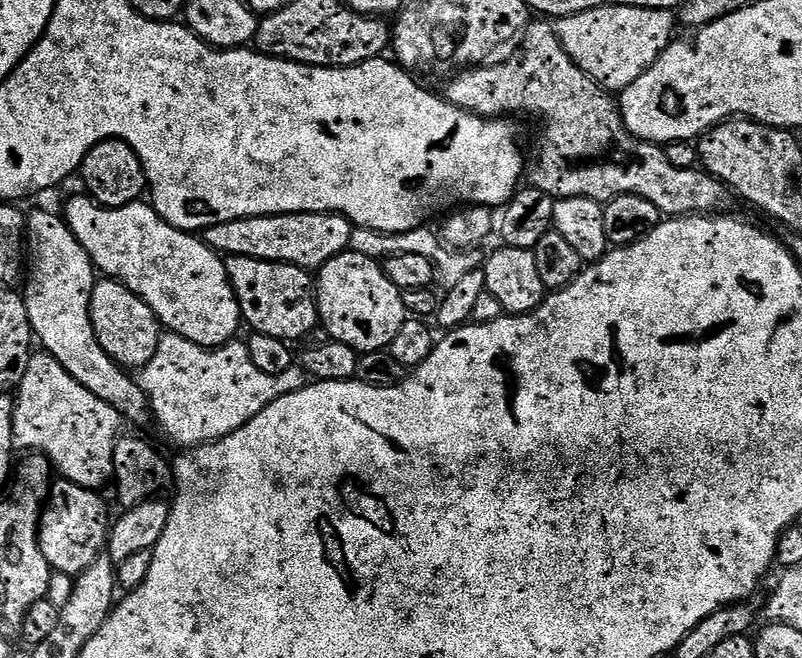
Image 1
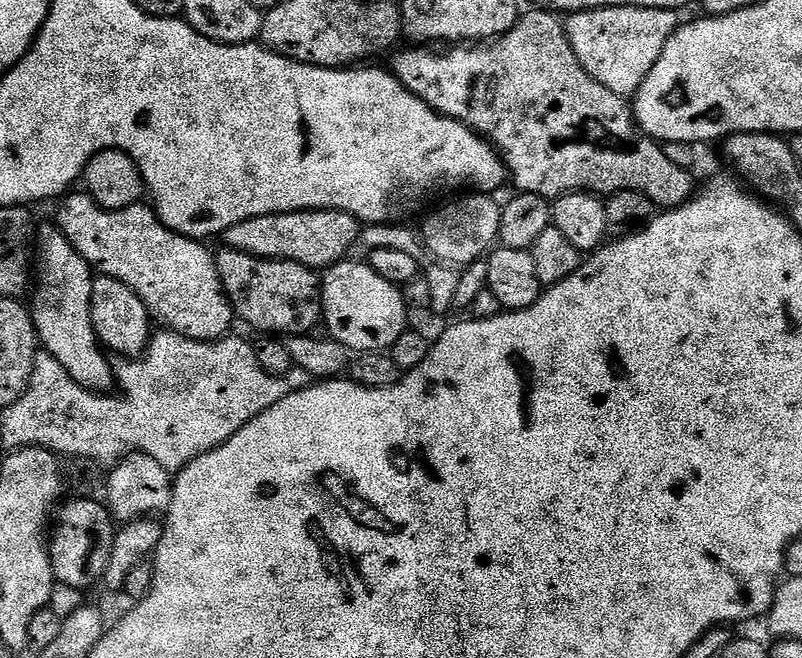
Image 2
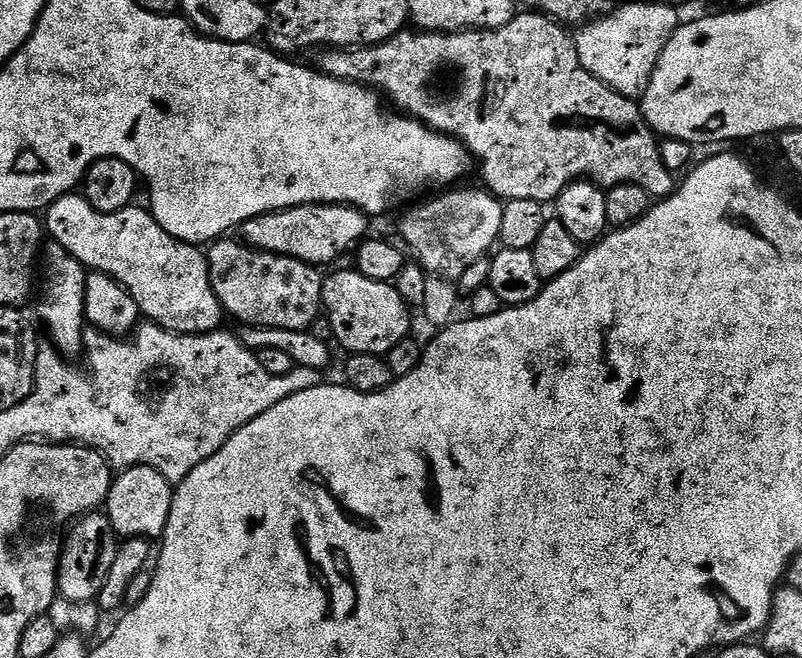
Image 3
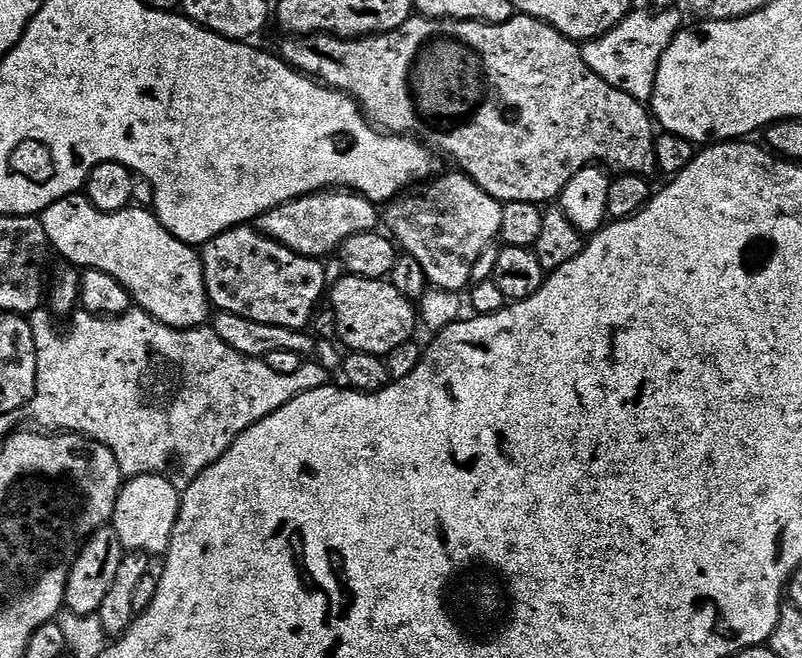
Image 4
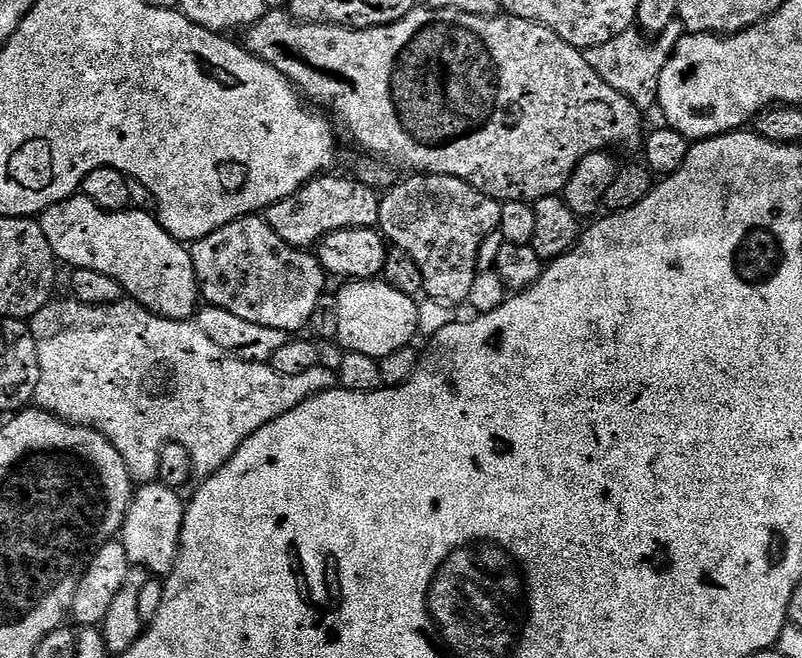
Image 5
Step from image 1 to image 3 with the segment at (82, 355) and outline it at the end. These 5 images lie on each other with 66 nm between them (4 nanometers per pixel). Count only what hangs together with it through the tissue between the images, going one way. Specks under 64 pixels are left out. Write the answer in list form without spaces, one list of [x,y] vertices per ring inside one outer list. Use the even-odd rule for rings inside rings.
[[[51,241],[45,245],[42,260],[44,290],[38,304],[40,318],[50,334],[51,343],[59,349],[61,355],[70,360],[77,359],[76,356],[81,357],[84,351],[87,269],[56,241]]]

